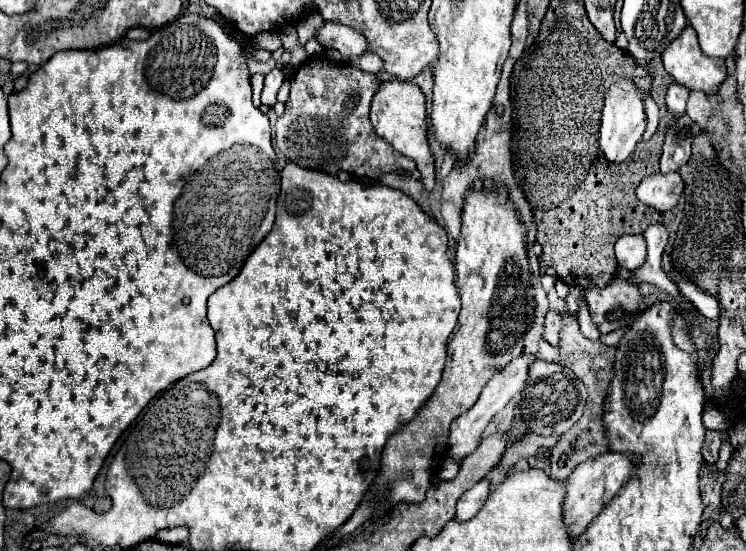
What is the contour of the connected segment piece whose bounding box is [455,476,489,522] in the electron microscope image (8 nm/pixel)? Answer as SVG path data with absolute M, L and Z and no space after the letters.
M485 476L483 480L479 480L471 490L467 490L459 498L459 502L457 502L457 516L455 518L461 520L461 522L473 518L479 512L479 508L485 504L487 496L489 496L489 478Z

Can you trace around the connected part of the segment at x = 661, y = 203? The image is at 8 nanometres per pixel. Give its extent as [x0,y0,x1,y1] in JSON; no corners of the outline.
[637,172,683,212]

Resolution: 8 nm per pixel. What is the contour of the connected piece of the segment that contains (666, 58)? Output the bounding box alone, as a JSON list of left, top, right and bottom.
[661,24,725,94]

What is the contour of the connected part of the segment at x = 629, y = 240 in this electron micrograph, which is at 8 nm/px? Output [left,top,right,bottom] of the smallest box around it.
[615,234,647,270]

